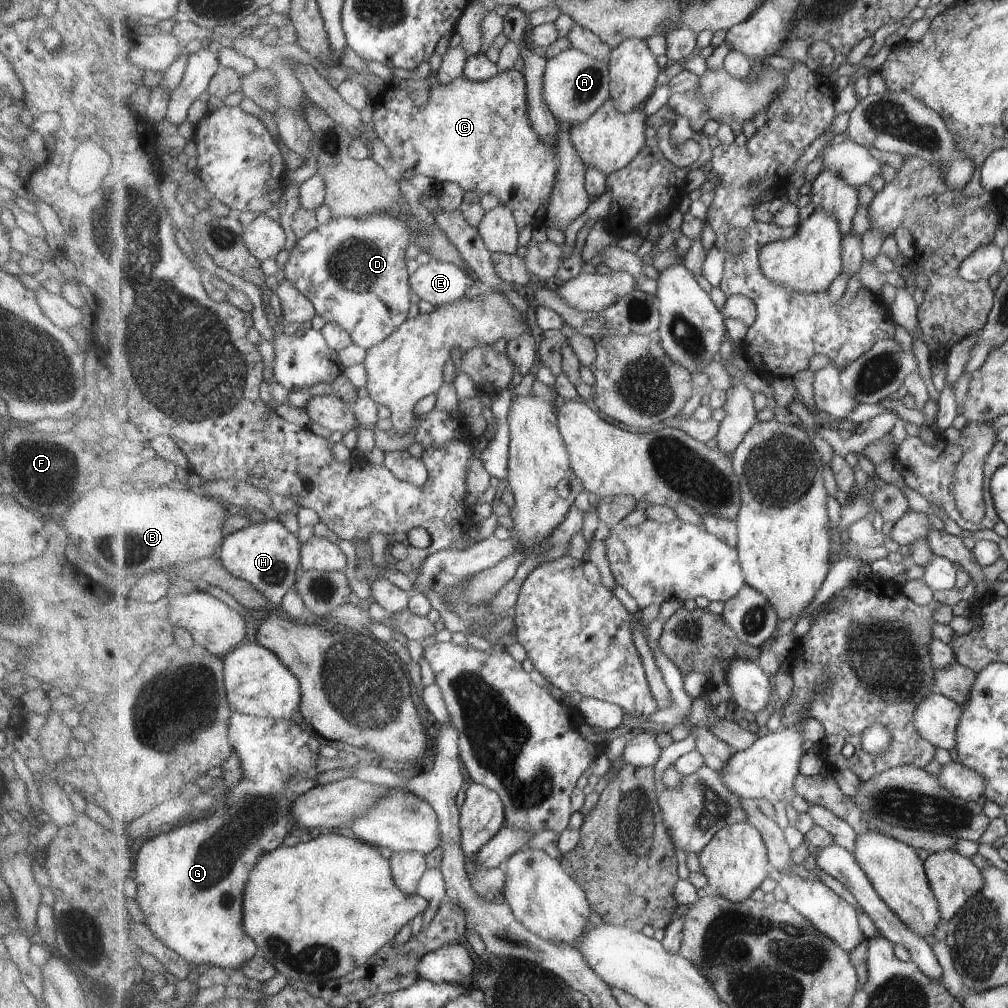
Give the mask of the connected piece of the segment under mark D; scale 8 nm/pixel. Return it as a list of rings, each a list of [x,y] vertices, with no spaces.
[[[375,212],[375,216],[367,216],[367,218],[358,218],[355,216],[332,216],[329,222],[314,228],[307,236],[298,239],[293,248],[289,251],[289,258],[282,266],[283,276],[285,280],[289,280],[291,284],[295,284],[295,288],[299,292],[303,292],[311,302],[315,305],[316,313],[324,320],[339,324],[341,328],[345,328],[351,335],[353,343],[369,350],[375,348],[375,344],[383,344],[385,338],[393,336],[395,332],[403,326],[403,323],[409,319],[409,310],[411,310],[411,292],[410,275],[407,272],[407,248],[410,247],[413,234],[411,234],[411,224],[407,224],[407,218],[403,216],[395,216],[395,212]]]

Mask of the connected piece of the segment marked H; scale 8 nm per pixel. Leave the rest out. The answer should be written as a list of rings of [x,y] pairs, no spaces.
[[[264,519],[260,524],[251,524],[245,530],[227,535],[219,560],[233,576],[247,580],[267,598],[271,598],[271,602],[280,604],[297,580],[297,568],[302,566],[302,548],[301,540],[287,530],[287,526],[281,524],[279,519]]]

